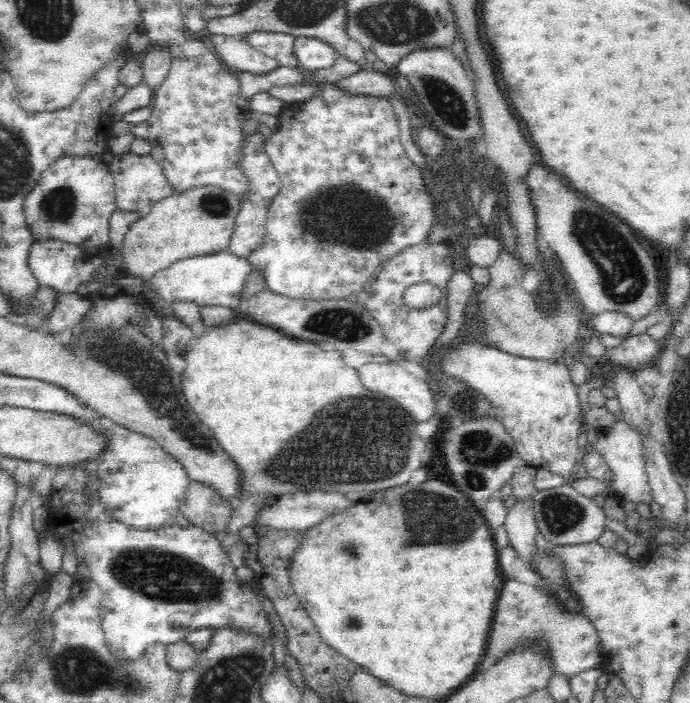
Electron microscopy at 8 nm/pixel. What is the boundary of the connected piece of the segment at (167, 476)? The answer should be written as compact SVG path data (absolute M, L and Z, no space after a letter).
M100 416L110 446L94 464L100 477L102 503L118 521L144 530L174 524L184 500L190 477L184 465L172 457L154 439L132 432L108 417Z

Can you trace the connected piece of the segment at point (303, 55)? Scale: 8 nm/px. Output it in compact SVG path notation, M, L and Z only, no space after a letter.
M297 37L294 52L302 69L308 72L330 68L340 56L330 43L316 37Z

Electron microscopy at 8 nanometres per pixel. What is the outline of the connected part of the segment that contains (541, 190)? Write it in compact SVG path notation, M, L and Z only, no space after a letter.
M532 165L526 181L530 185L533 206L536 207L538 236L546 240L556 258L561 260L566 276L572 280L576 300L583 305L587 317L618 311L636 322L663 303L654 262L650 260L646 248L638 242L638 236L624 222L620 222L618 216L606 212L598 202L594 204L590 198L584 198L586 194L574 190L563 175L554 170L550 172L548 166Z

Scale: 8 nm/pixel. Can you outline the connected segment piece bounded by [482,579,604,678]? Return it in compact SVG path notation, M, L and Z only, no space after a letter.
M508 579L502 586L496 610L498 610L494 618L496 624L482 666L490 666L506 654L508 649L513 649L522 642L540 639L546 642L546 645L550 645L556 665L555 674L566 674L569 678L572 674L584 670L602 668L604 652L601 650L599 634L595 626L582 615L572 615L560 609L548 594L544 594L536 586Z

